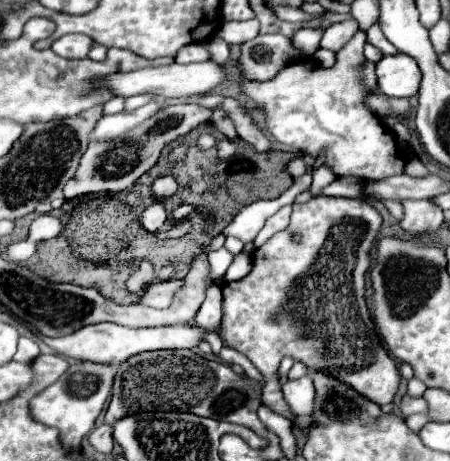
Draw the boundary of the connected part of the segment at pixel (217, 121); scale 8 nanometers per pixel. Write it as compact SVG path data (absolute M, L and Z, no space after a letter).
M216 108L216 110L214 110L214 114L212 114L212 118L210 118L210 124L212 124L218 132L222 132L228 140L236 140L234 124L232 124L232 120L228 118L228 114L226 114L224 110Z

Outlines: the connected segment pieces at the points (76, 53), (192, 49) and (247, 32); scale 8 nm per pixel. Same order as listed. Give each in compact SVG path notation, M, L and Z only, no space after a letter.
M68 34L52 44L52 50L62 58L86 58L92 46L92 38L84 34Z
M192 44L180 50L180 56L174 58L178 64L180 62L200 62L200 60L208 60L208 52L204 50L204 46L200 44Z
M244 20L244 22L222 22L218 28L218 36L226 40L228 44L244 44L252 38L256 38L260 32L258 20Z

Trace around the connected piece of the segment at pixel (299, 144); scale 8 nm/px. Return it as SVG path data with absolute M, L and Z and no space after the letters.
M358 30L354 38L336 54L336 64L332 68L318 66L312 58L300 58L300 62L288 64L280 74L266 82L244 82L238 80L240 92L246 96L248 102L252 102L262 114L266 116L266 130L268 134L290 148L296 148L298 152L310 154L312 158L318 158L324 154L324 164L336 174L336 176L358 176L362 180L380 180L386 176L402 174L404 170L404 156L398 150L398 140L394 134L388 132L388 128L376 118L366 106L364 98L368 92L358 84L358 70L364 62L364 44L366 44L366 32Z

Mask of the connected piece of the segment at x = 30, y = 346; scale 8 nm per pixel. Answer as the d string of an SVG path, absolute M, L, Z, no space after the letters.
M20 338L20 346L18 346L18 352L14 354L14 360L18 360L18 362L32 362L36 356L38 356L38 346L36 346L36 342L32 342L32 340L28 340L28 338Z

